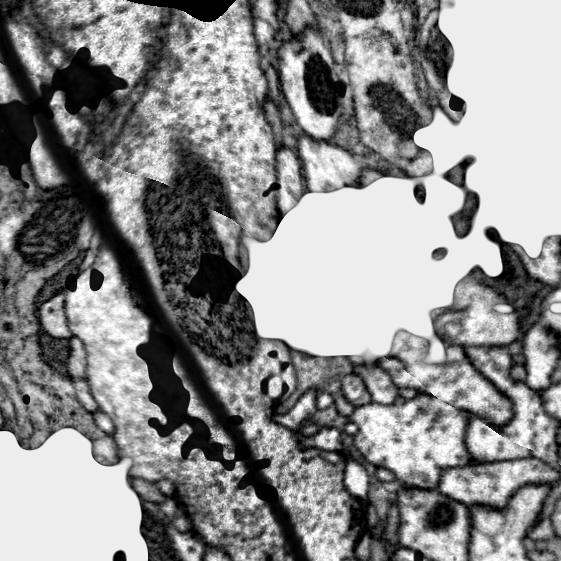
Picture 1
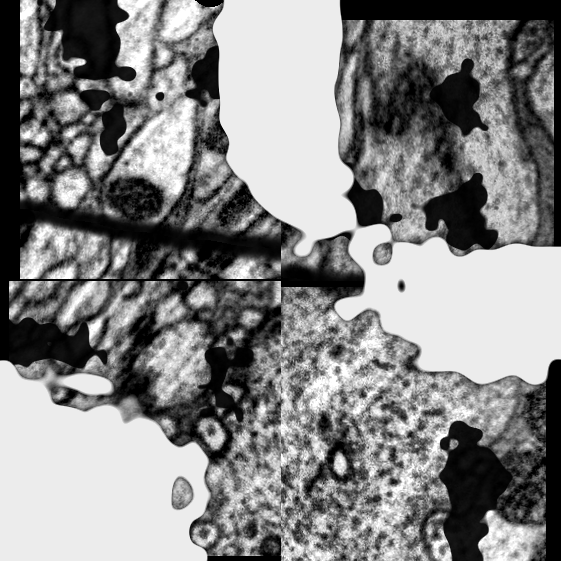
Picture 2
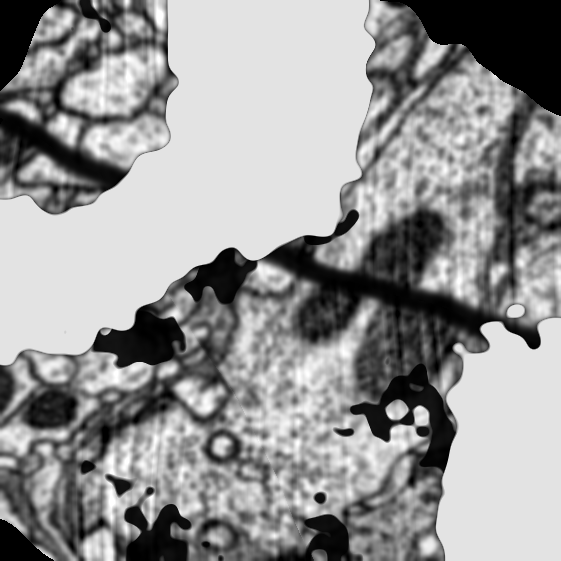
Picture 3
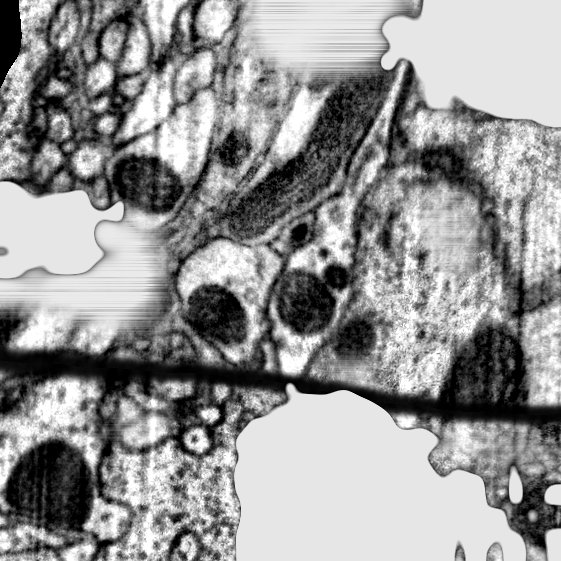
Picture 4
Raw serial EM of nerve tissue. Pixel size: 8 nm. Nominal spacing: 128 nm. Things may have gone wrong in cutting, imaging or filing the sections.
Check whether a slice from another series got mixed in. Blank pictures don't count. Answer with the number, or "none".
none

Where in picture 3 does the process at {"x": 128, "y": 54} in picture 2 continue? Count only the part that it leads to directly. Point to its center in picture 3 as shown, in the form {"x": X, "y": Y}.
{"x": 121, "y": 84}

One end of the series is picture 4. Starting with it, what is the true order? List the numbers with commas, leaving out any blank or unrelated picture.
4, 2, 1, 3

